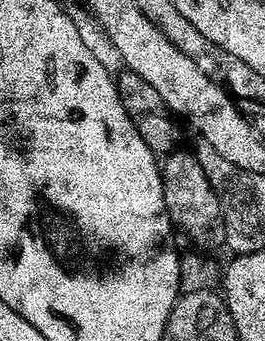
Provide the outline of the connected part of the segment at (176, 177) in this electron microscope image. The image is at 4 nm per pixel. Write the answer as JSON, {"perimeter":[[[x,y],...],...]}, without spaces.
{"perimeter":[[[175,149],[161,159],[162,187],[164,188],[164,204],[166,214],[175,227],[178,226],[195,242],[197,249],[208,252],[216,249],[219,242],[225,241],[224,220],[220,212],[220,200],[208,184],[208,176],[204,176],[204,168],[200,168],[200,160],[189,150]]]}

